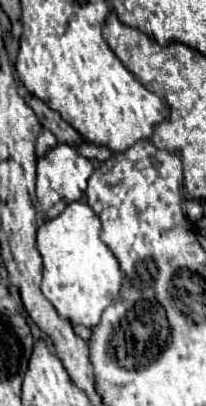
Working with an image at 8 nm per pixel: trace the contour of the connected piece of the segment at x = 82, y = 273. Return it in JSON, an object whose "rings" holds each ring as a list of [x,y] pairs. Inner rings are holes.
{"rings":[[[83,201],[69,203],[59,217],[47,219],[45,223],[39,225],[35,247],[43,257],[43,283],[41,283],[43,295],[53,303],[61,317],[69,319],[71,325],[83,325],[91,329],[97,327],[103,311],[119,301],[123,273],[111,249],[99,239],[99,219],[93,215],[93,209]]]}

